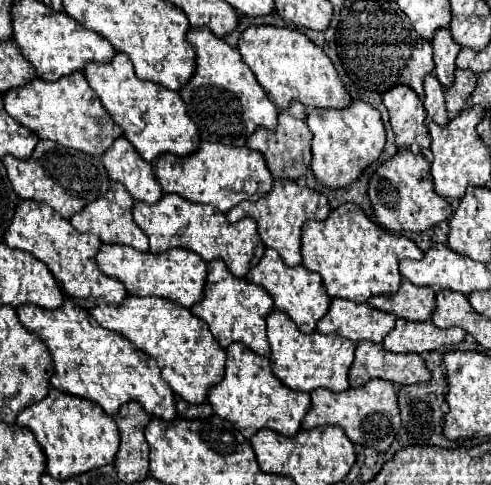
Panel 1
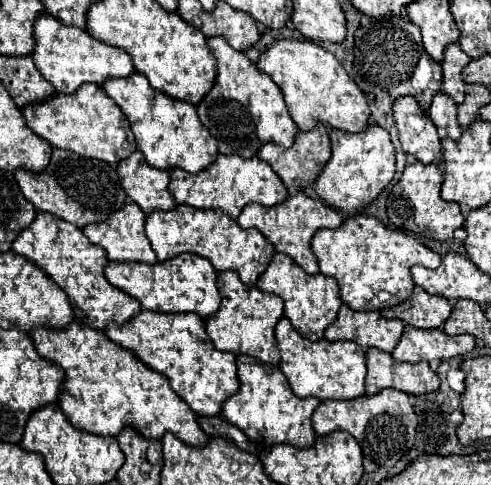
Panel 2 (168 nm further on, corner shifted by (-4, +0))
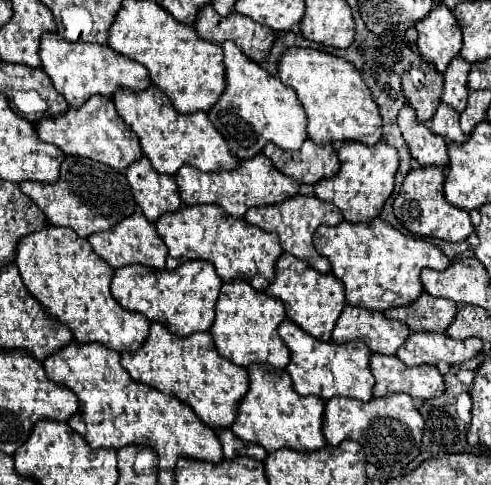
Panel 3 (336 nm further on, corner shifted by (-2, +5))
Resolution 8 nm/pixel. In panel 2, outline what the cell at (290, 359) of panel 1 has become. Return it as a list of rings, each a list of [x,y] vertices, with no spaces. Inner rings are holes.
[[[282,318],[274,330],[278,348],[280,348],[280,370],[288,378],[292,392],[298,398],[316,396],[320,400],[352,400],[364,394],[364,378],[366,378],[366,362],[364,350],[356,342],[346,340],[320,340],[312,342],[298,334],[288,318]]]

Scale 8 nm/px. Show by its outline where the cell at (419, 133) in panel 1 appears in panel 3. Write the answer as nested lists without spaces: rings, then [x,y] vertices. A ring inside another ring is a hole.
[[[404,107],[398,113],[398,127],[410,147],[412,157],[422,167],[446,167],[448,165],[448,153],[446,153],[446,141],[444,137],[436,137],[424,123],[416,121],[416,113],[412,107]]]

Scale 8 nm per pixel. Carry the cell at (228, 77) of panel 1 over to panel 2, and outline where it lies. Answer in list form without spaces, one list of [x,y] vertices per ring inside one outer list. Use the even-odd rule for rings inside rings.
[[[220,36],[208,40],[208,48],[216,58],[216,80],[212,90],[196,106],[200,122],[218,140],[218,150],[222,154],[238,154],[242,158],[252,158],[258,154],[264,142],[276,142],[284,148],[292,146],[294,134],[298,132],[292,122],[280,88],[262,74],[244,52],[234,50]]]

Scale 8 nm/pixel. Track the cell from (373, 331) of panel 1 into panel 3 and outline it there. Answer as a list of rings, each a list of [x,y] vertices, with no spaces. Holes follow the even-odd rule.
[[[346,305],[340,319],[336,321],[332,341],[364,341],[372,353],[396,355],[398,347],[406,341],[410,329],[402,321],[386,319],[380,311],[368,311],[362,307]]]

